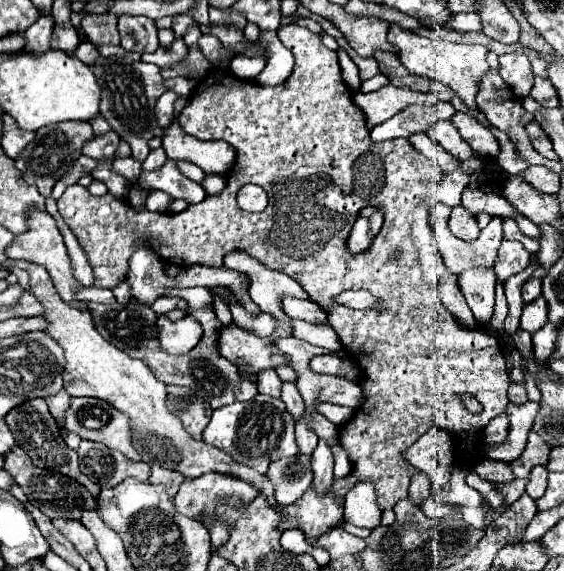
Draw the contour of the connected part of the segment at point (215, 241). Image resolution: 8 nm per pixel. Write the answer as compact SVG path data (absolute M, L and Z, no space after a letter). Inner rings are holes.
M291 24L291 26L281 26L281 28L279 28L279 40L281 40L281 42L293 52L293 56L295 56L293 74L287 78L285 84L273 86L273 88L265 88L265 86L259 86L257 82L251 82L251 80L239 80L237 76L233 76L233 74L227 72L227 70L213 70L209 76L205 76L205 78L197 84L197 88L195 88L195 92L193 92L189 104L187 104L187 106L183 108L183 112L177 116L177 122L179 122L179 126L183 128L185 134L195 136L197 140L225 140L227 144L231 144L231 146L235 148L235 164L233 164L231 170L225 174L227 186L225 186L225 190L223 190L221 194L217 194L217 196L207 196L203 202L191 204L187 210L183 210L183 212L179 212L179 214L171 214L171 212L169 212L169 214L159 214L159 212L149 212L149 210L139 210L139 212L135 212L127 202L115 200L111 194L105 194L105 196L91 196L87 188L83 188L81 184L75 184L75 186L69 186L69 188L63 192L63 196L57 200L57 206L59 206L61 216L65 218L65 222L67 222L69 228L73 230L73 234L77 236L77 240L83 244L83 248L85 248L85 252L87 252L87 258L89 258L89 262L91 262L91 266L93 266L93 272L95 272L95 286L99 286L99 288L113 288L113 286L117 286L117 284L127 276L127 270L129 270L129 256L131 256L131 252L133 252L133 248L135 248L137 244L149 244L149 246L151 246L165 262L177 264L177 266L181 266L181 264L183 264L183 266L193 266L193 264L203 264L203 266L223 266L223 258L225 258L227 252L243 250L243 252L247 252L249 256L253 256L253 258L257 258L259 262L263 262L267 268L285 272L285 274L291 276L293 280L297 280L297 282L301 284L301 288L305 288L305 292L309 292L309 300L313 300L315 304L321 304L321 306L329 312L329 324L331 324L333 330L337 332L337 336L339 336L343 348L349 352L349 356L351 356L351 358L361 366L361 370L367 374L367 376L361 378L361 388L363 388L363 396L365 396L361 408L357 408L357 410L355 410L355 416L353 416L347 424L343 424L343 426L339 428L339 440L341 440L341 446L345 448L345 452L349 454L349 460L351 460L351 464L353 464L353 472L351 472L347 478L335 480L333 488L335 488L337 500L343 500L345 494L349 492L349 488L353 488L357 482L361 482L361 480L371 480L371 482L375 482L375 486L377 486L377 504L381 506L381 510L387 510L387 508L393 508L397 500L401 500L401 498L407 496L409 480L411 480L411 476L413 476L413 472L415 472L415 468L401 456L401 452L403 452L407 446L411 446L411 444L413 444L427 428L431 428L431 426L437 424L437 426L449 430L451 434L455 434L455 436L458 436L461 439L456 446L456 463L471 466L471 464L475 464L477 460L481 459L482 456L480 455L481 453L479 453L480 447L478 445L479 441L478 439L474 439L475 437L473 436L479 435L479 430L485 428L487 422L489 422L491 418L503 414L503 412L505 412L505 406L507 406L507 372L505 372L505 360L503 360L503 354L501 354L503 340L501 340L501 336L491 336L491 334L487 334L485 328L467 330L467 328L459 326L459 324L455 322L455 318L447 312L447 308L441 304L441 300L429 290L427 284L423 284L421 276L417 276L417 270L415 270L417 258L415 258L415 246L413 246L413 238L411 238L411 212L413 212L415 206L421 204L421 198L423 198L423 184L425 184L425 178L429 176L429 174L427 174L427 164L429 164L427 158L425 158L423 154L419 154L419 152L411 146L411 142L409 142L407 138L397 138L397 140L387 140L387 142L373 142L373 140L371 140L369 130L367 130L367 126L365 126L365 116L363 116L363 112L361 112L361 110L355 106L355 102L353 102L353 90L351 90L351 88L343 82L343 78L341 78L341 68L339 68L337 54L335 54L333 50L325 48L325 46L321 44L321 40L319 40L317 34L313 34L313 32L307 30L307 28L301 28L301 26L293 26L293 24ZM249 182L261 186L261 188L267 192L267 196L269 196L269 206L267 206L263 212L259 212L259 214L241 210L241 208L237 206L237 200L235 200L239 188L241 188L243 184L249 184ZM365 206L377 206L377 208L385 214L385 222L383 222L383 228L379 230L379 234L373 238L371 248L367 248L367 250L361 252L361 254L353 254L353 252L347 250L347 238L349 238L349 232L353 230L353 224L355 224L355 220L357 220L357 216L359 216L359 210L365 208ZM361 288L371 290L373 294L377 294L377 298L381 298L381 300L385 302L387 310L385 310L385 312L377 312L377 310L353 310L353 308L349 308L349 306L341 306L341 304L335 302L337 294L341 294L341 292L345 292L345 290L361 290ZM463 394L469 394L469 396L477 398L477 400L483 404L483 412L481 412L481 414L471 414L471 412L463 406L463 398L461 398Z

